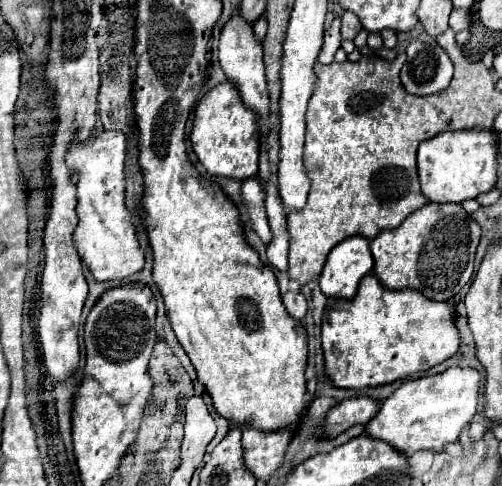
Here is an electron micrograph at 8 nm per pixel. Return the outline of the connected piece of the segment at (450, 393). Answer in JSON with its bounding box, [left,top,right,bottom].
[367,367,481,457]

